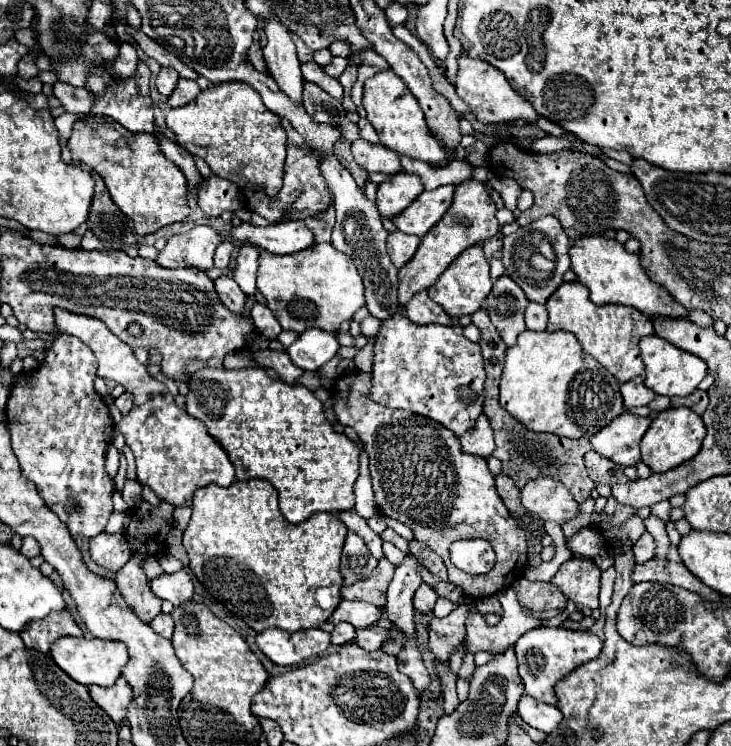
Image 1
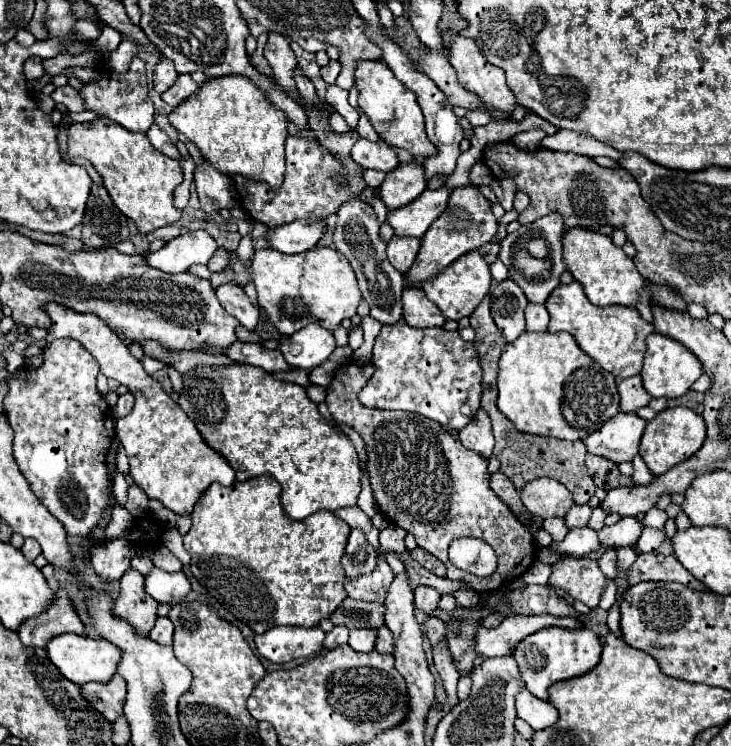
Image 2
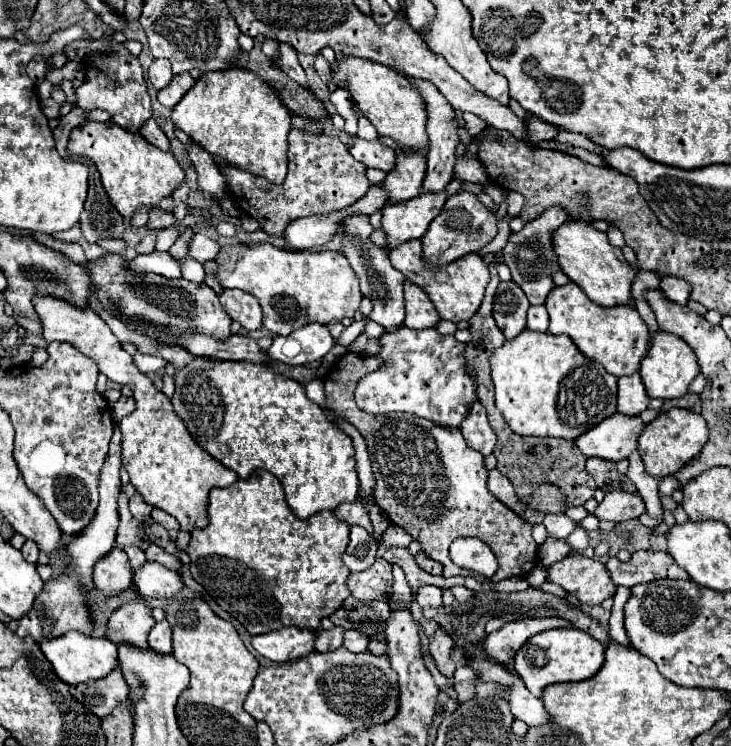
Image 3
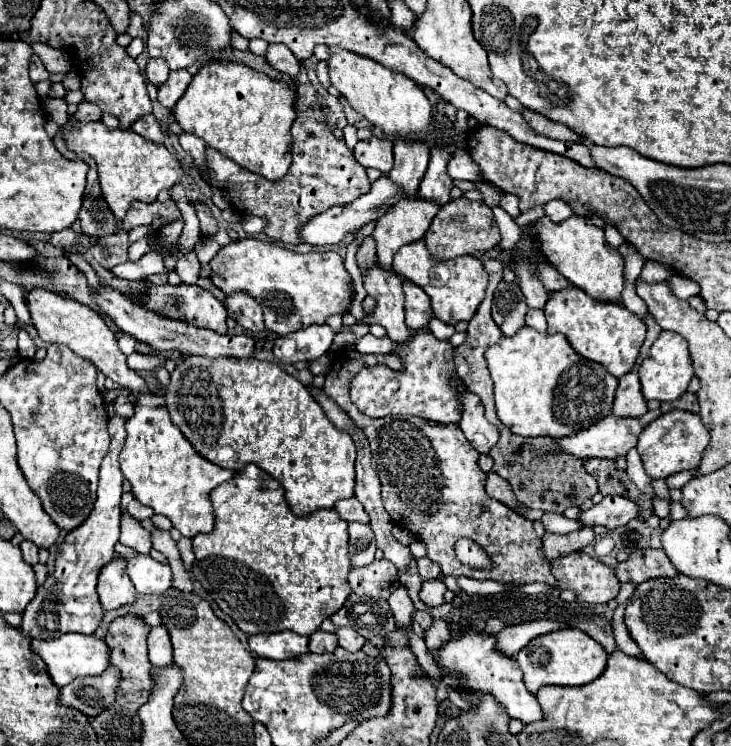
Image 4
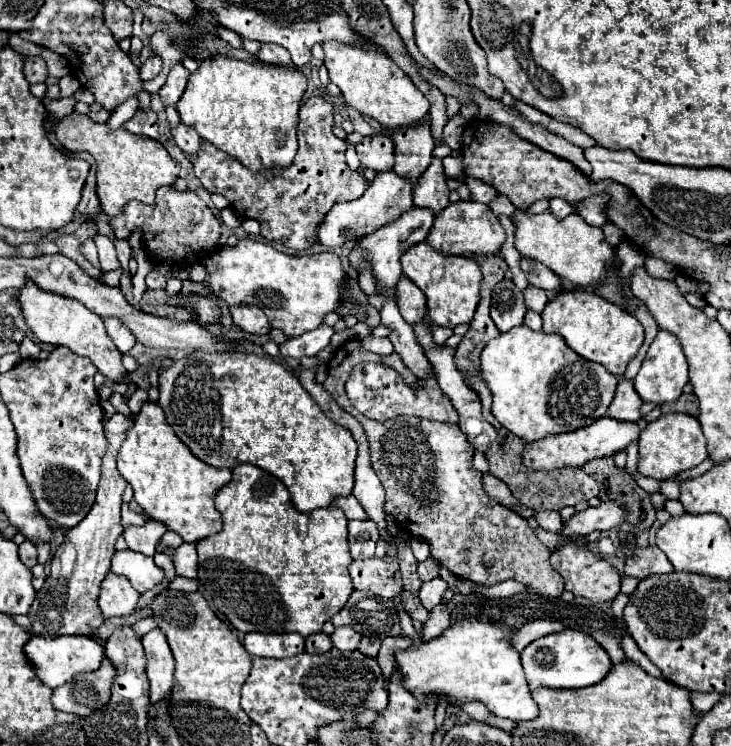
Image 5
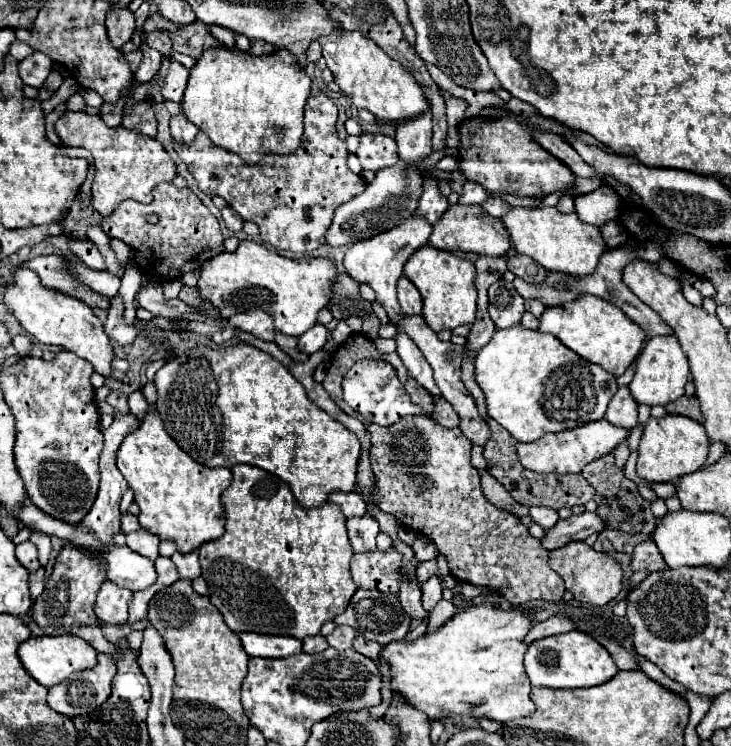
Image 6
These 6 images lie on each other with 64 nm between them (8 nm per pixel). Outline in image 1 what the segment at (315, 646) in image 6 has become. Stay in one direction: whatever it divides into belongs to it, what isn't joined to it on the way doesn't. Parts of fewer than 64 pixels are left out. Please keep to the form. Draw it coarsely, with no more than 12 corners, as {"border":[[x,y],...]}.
{"border":[[346,622],[332,630],[332,644],[352,642],[356,628]]}

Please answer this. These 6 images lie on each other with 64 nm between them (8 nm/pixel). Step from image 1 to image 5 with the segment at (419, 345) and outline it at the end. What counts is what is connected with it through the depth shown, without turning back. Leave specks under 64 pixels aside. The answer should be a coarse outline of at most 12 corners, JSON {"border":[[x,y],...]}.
{"border":[[383,363],[358,364],[346,396],[384,422],[412,414],[458,422],[436,376],[414,390]]}

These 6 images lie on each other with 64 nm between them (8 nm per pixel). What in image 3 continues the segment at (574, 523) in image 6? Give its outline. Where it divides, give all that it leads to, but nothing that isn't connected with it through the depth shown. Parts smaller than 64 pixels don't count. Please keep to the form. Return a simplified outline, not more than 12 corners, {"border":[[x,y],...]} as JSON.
{"border":[[608,492],[592,512],[614,524],[646,512],[638,494]]}

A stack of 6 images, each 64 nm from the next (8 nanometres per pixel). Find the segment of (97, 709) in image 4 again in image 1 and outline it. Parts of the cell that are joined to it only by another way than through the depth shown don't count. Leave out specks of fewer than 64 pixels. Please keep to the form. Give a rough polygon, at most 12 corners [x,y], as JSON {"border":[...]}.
{"border":[[122,676],[88,694],[118,726],[126,718],[132,688]]}

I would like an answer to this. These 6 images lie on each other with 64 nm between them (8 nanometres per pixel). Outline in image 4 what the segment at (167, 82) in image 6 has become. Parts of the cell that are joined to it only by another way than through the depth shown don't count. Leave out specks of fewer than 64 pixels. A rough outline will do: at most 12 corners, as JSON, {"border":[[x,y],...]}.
{"border":[[172,70],[158,88],[158,102],[174,108],[182,98],[192,74]]}

